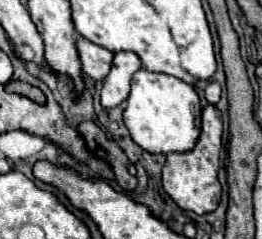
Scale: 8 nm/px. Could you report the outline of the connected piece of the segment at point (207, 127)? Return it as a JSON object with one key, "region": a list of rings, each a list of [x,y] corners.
{"region":[[[207,105],[201,113],[201,135],[197,145],[191,151],[185,153],[169,153],[167,155],[167,163],[163,167],[163,189],[167,191],[167,195],[181,207],[187,211],[195,211],[197,215],[207,215],[213,213],[221,201],[221,185],[217,181],[217,171],[219,171],[219,153],[221,153],[221,111],[215,105]]]}

